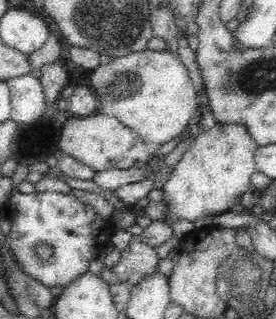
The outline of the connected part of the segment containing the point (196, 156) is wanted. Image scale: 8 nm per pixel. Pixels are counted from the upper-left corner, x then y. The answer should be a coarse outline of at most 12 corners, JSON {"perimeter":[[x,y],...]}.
{"perimeter":[[241,123],[199,132],[163,182],[170,225],[237,211],[256,172]]}

